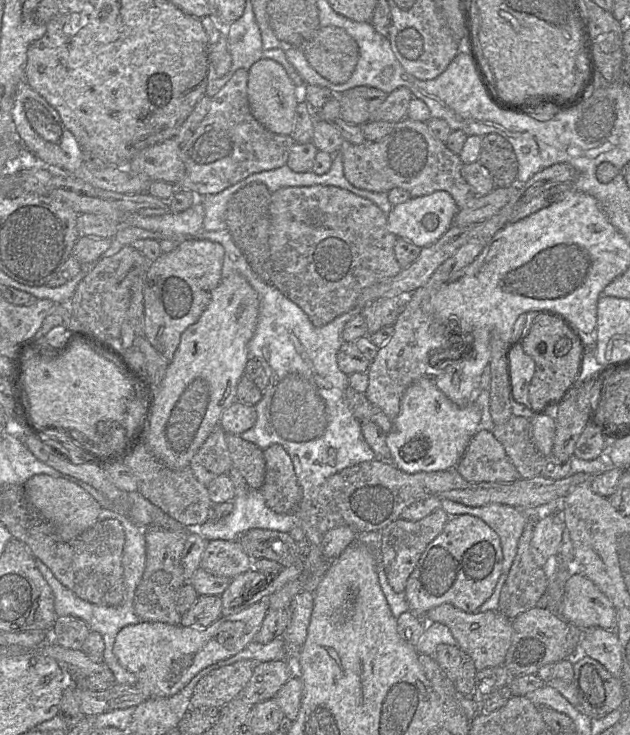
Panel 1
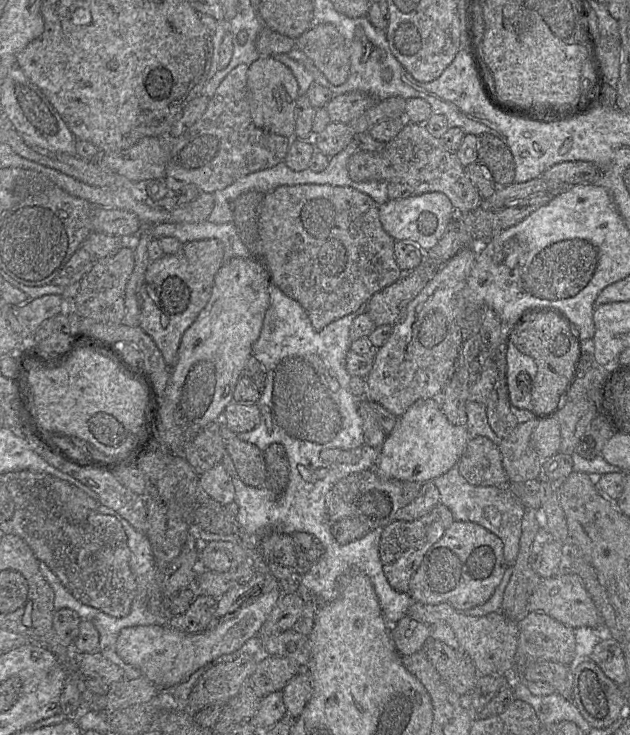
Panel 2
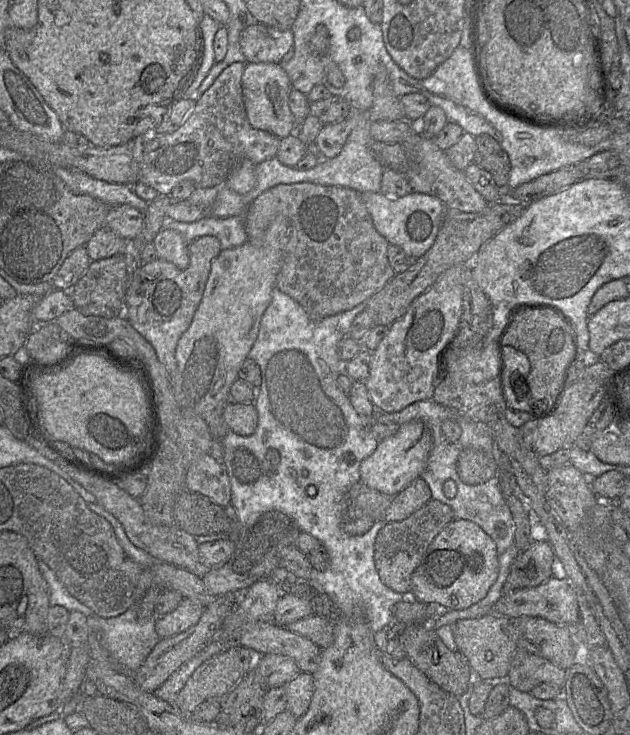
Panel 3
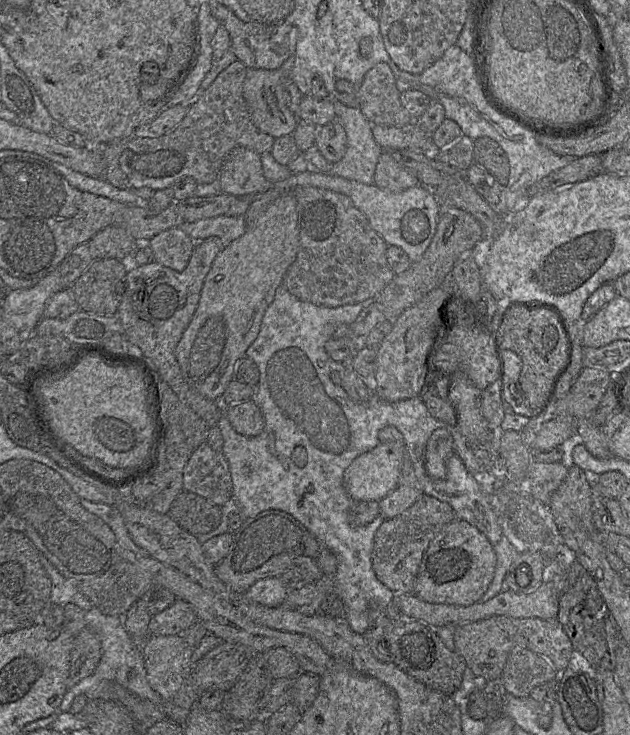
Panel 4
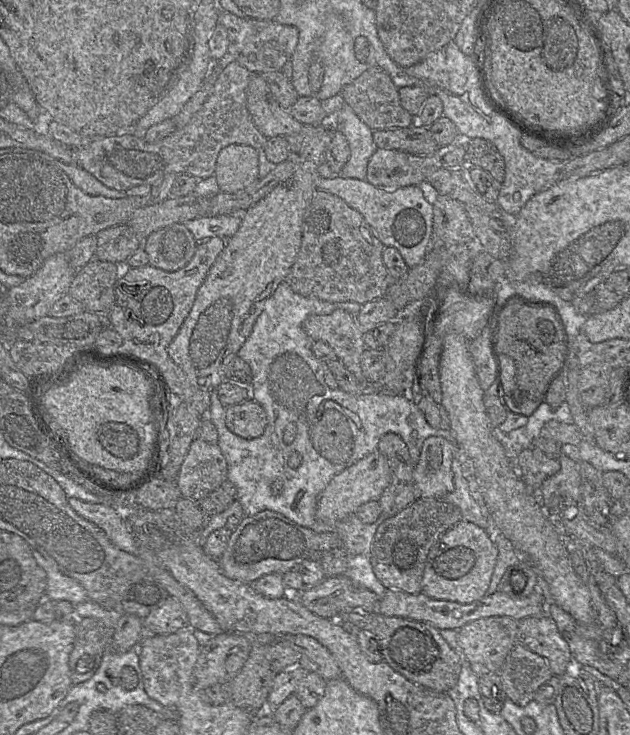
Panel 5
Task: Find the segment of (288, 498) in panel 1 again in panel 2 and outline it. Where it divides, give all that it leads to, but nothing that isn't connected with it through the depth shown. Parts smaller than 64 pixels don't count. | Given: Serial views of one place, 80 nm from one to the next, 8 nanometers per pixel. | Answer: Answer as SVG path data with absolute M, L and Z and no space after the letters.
M273 443L264 452L266 468L265 485L279 497L285 490L289 480L289 462L284 447Z

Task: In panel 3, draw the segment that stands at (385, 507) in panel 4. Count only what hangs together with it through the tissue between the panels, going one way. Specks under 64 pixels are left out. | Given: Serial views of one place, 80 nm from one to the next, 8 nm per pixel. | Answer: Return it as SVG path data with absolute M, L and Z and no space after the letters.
M422 478L415 479L396 494L385 512L386 522L401 521L412 515L432 499L430 488Z

